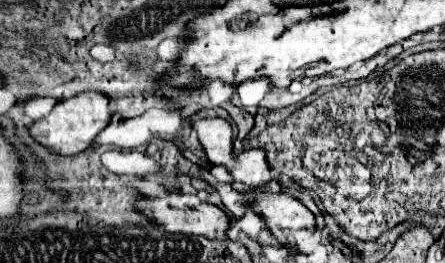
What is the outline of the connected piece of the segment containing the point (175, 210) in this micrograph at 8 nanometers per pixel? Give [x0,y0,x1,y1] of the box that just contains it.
[136,193,230,239]

